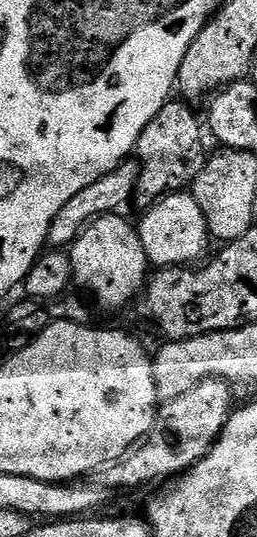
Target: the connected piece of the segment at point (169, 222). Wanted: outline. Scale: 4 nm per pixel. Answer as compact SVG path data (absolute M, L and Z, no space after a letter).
M191 193L167 194L159 202L147 207L143 214L144 219L138 222L138 229L142 248L146 248L146 256L153 267L167 268L196 264L209 253L210 235L206 216L202 216L202 208L198 208Z

